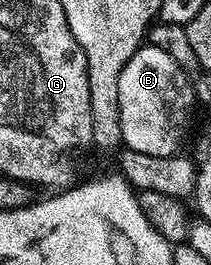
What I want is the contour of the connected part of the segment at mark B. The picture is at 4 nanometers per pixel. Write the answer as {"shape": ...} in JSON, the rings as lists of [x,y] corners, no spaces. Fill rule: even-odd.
{"shape":[[[149,45],[138,48],[138,52],[131,57],[128,65],[124,65],[124,69],[120,73],[120,129],[122,130],[122,143],[129,150],[136,153],[149,153],[151,157],[168,157],[179,154],[178,146],[182,143],[182,134],[185,133],[186,126],[190,123],[190,110],[194,107],[194,87],[190,84],[190,78],[191,76],[183,71],[180,65],[176,65],[176,61],[172,61],[172,57],[168,57],[168,53],[164,53],[164,49],[156,49]]]}

